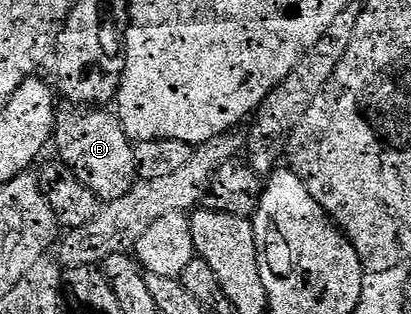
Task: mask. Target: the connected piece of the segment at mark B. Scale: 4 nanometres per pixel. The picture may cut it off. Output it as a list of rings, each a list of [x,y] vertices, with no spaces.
[[[103,108],[67,109],[71,110],[60,109],[55,115],[53,146],[55,150],[63,146],[63,153],[58,157],[104,203],[121,200],[121,196],[125,196],[125,192],[133,189],[137,181],[136,147],[123,131],[122,122],[114,113],[106,114],[106,109]]]

